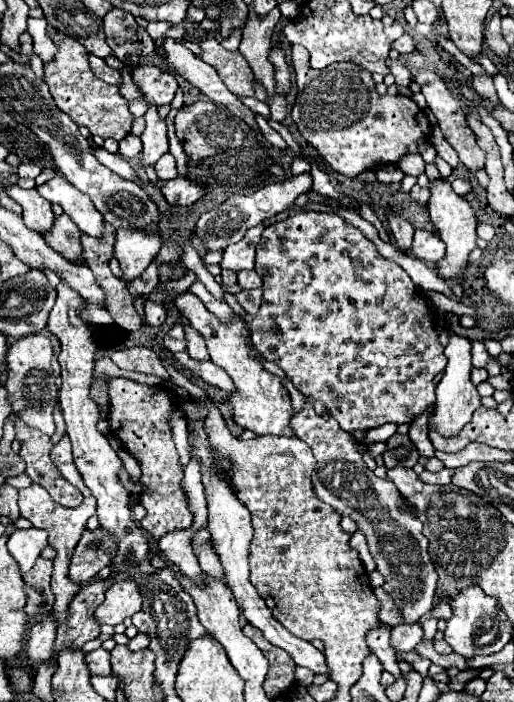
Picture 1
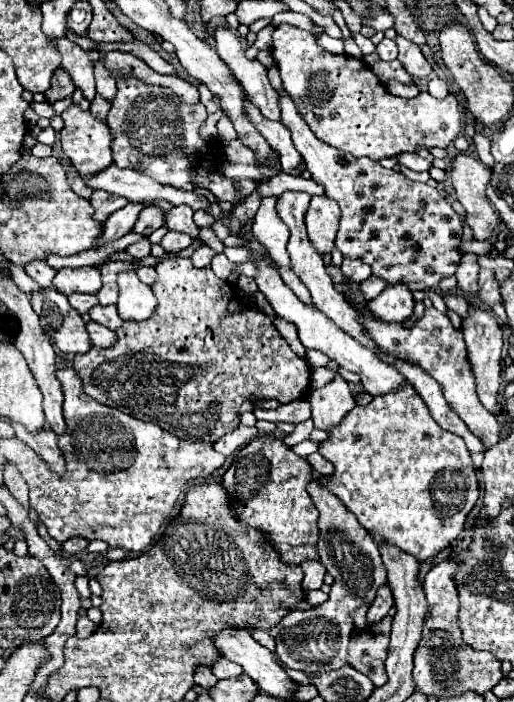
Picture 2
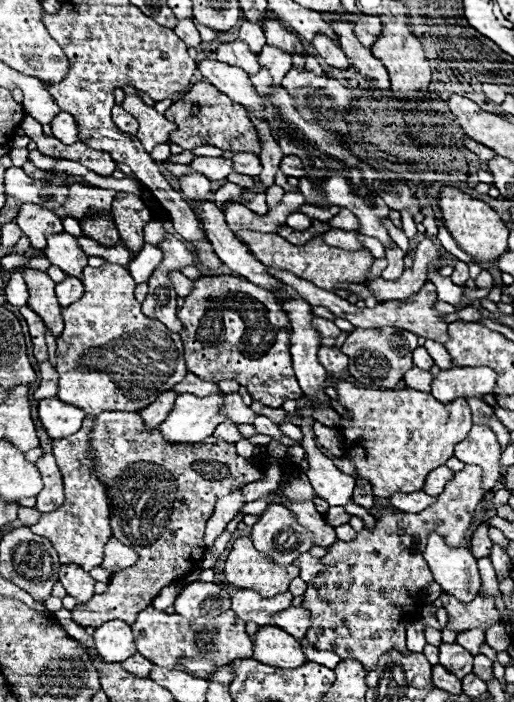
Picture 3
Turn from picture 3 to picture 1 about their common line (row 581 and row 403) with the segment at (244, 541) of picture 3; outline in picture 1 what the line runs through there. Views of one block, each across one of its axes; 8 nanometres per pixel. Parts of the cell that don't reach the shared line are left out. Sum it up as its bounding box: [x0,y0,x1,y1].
[174,292,296,436]

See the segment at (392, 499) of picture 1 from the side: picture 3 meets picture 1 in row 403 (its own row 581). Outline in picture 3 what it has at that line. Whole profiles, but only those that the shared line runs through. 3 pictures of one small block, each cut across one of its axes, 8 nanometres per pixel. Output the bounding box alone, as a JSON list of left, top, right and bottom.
[292,554,324,582]

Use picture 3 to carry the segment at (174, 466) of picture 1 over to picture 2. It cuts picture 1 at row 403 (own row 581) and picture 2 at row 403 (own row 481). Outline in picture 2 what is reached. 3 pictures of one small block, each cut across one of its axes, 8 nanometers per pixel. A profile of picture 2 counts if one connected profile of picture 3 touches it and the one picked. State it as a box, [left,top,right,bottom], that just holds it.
[74,258,310,442]

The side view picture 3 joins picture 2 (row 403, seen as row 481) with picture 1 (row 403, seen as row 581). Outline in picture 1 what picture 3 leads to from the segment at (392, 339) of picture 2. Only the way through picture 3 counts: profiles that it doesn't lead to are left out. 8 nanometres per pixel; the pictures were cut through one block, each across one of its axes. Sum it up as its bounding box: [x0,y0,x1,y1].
[250,210,446,432]

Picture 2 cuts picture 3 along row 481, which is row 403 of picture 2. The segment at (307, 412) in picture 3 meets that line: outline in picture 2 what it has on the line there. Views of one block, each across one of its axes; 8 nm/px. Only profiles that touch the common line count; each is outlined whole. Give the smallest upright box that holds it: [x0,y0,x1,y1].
[308,360,356,430]

